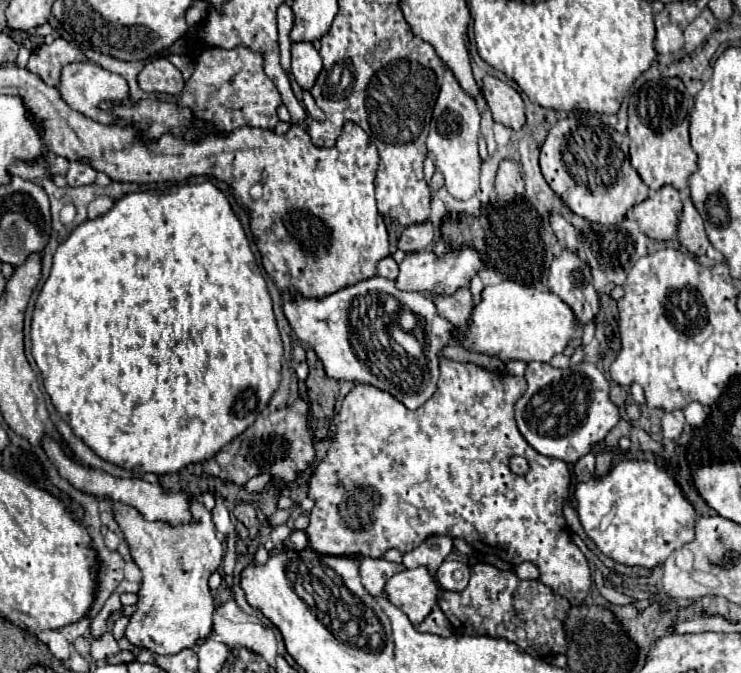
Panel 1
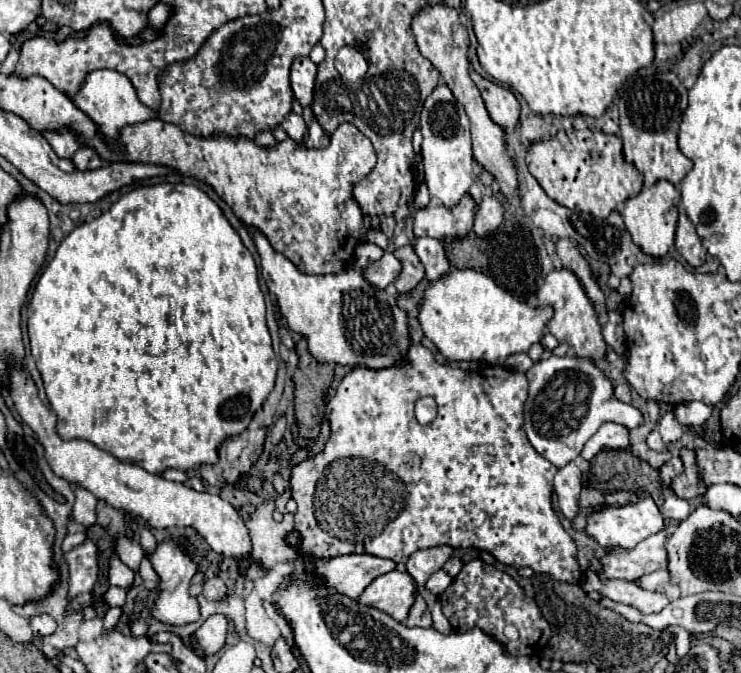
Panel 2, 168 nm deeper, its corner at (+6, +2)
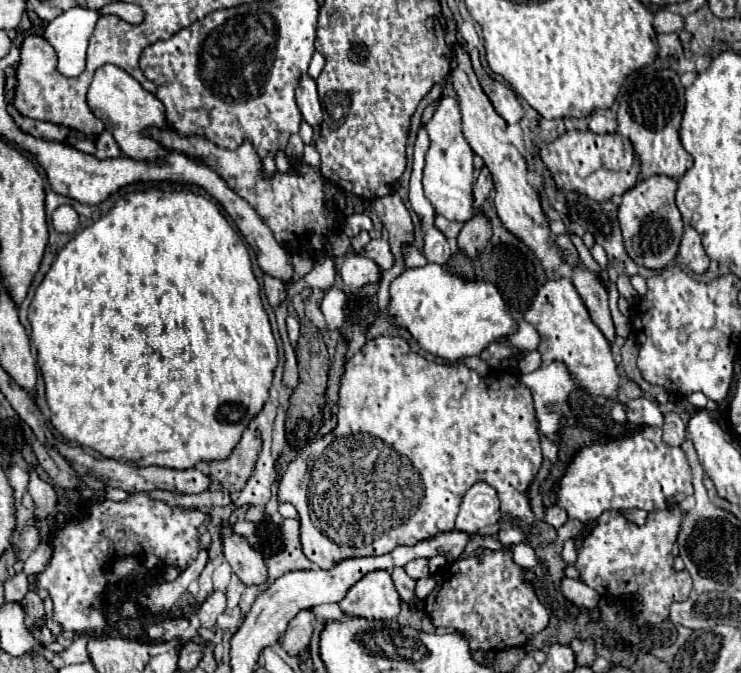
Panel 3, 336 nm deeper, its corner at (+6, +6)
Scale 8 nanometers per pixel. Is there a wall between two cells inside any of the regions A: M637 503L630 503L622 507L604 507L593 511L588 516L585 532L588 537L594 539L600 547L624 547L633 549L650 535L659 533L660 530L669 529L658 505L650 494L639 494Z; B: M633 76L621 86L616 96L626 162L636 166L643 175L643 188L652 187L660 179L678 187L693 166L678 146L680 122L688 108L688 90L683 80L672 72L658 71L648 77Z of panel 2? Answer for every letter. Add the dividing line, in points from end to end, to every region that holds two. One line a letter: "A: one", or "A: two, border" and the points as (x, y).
A: one
B: one

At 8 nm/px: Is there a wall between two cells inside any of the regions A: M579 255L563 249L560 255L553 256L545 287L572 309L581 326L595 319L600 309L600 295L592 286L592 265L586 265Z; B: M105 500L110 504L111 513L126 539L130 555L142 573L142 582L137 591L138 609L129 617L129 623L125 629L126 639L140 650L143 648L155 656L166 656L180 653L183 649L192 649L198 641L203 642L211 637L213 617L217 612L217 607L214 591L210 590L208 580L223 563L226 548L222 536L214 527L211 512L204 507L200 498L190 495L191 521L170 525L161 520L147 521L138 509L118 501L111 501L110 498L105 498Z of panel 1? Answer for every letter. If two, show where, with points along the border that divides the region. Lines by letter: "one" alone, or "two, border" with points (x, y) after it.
A: one
B: one

